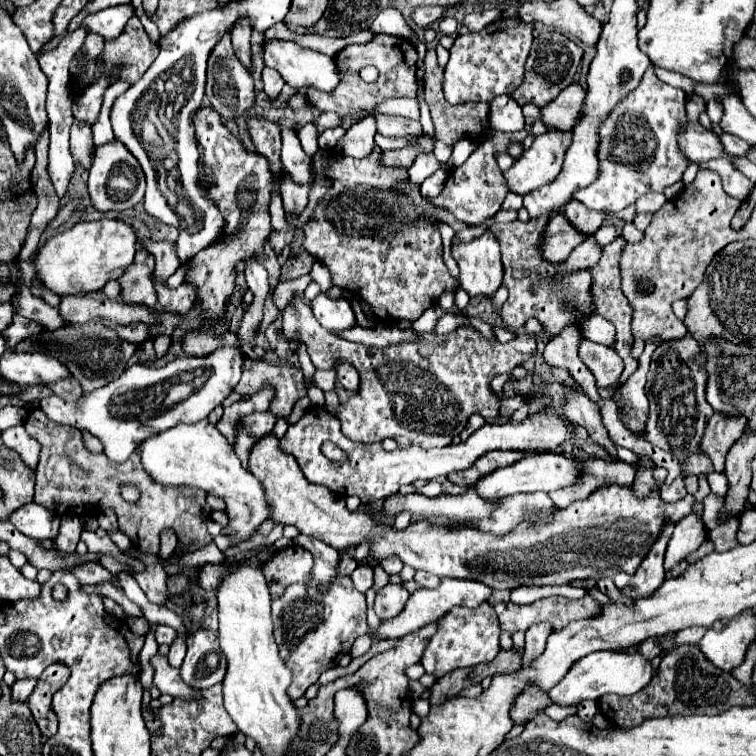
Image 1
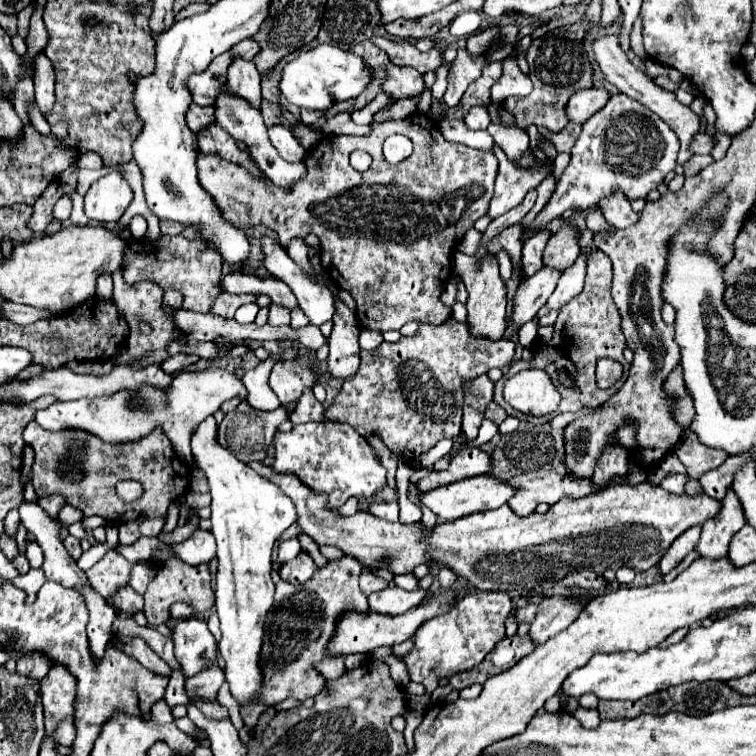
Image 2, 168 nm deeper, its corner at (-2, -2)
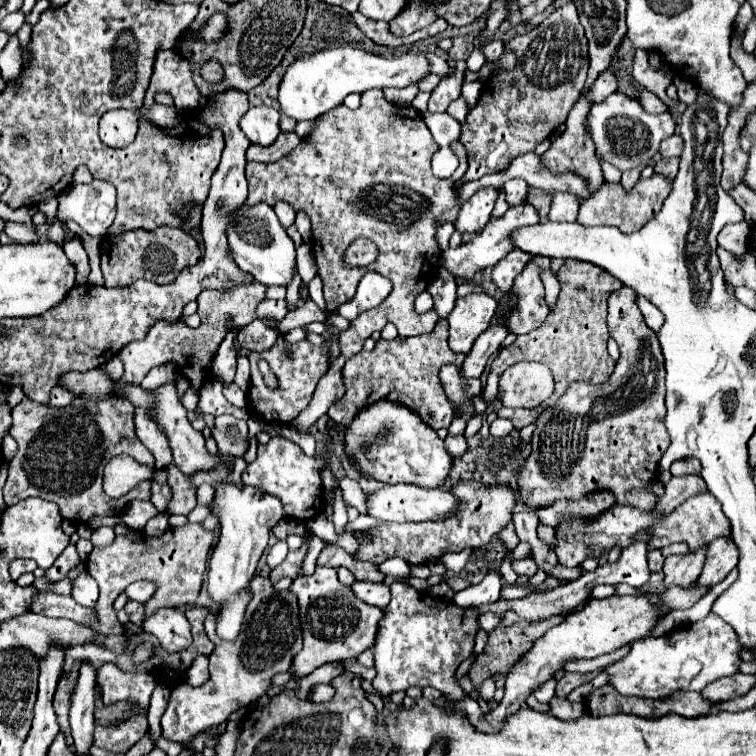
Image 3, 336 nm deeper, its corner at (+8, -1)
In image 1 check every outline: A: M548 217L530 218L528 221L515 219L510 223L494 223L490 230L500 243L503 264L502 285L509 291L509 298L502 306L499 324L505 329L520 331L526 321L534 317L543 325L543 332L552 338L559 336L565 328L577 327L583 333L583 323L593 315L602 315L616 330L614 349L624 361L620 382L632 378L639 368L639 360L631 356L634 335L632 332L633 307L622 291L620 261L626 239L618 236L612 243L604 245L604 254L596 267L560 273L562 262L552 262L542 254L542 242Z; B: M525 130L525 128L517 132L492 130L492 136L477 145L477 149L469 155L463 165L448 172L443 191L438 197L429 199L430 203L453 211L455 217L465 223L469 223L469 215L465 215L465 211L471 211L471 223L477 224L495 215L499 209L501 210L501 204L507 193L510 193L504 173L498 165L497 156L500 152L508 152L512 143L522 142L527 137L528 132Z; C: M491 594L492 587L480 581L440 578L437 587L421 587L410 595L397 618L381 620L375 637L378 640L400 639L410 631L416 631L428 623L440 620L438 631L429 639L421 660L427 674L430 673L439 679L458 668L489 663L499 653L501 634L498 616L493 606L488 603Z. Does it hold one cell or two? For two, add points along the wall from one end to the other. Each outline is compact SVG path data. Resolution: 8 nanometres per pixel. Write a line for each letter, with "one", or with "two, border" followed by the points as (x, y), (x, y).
A: two, border (590, 268), (593, 307), (598, 312)
B: one
C: two, border (487, 602), (483, 601), (473, 607), (453, 606), (440, 620)

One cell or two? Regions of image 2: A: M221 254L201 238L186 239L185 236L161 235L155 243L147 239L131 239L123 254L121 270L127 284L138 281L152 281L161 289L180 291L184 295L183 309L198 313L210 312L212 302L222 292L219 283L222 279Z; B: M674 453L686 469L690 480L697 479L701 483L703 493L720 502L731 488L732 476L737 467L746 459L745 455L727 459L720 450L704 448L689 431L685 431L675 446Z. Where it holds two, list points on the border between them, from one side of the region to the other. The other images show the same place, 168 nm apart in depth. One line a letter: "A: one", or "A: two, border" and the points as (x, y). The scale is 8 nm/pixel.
A: one
B: two, border (727, 459), (718, 467), (707, 470), (698, 480)

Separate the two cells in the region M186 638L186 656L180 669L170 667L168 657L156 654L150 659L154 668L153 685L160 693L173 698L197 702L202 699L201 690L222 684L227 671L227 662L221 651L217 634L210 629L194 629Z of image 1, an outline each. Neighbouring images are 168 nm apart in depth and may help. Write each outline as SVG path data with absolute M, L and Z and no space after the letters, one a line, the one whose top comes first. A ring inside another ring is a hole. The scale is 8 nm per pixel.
M201 627L185 638L186 656L180 668L181 680L199 690L222 684L227 662L217 634Z
M156 654L150 659L150 664L154 668L153 685L160 693L164 693L173 698L197 702L202 699L201 690L190 687L188 683L181 680L180 669L170 667L167 662L168 657Z

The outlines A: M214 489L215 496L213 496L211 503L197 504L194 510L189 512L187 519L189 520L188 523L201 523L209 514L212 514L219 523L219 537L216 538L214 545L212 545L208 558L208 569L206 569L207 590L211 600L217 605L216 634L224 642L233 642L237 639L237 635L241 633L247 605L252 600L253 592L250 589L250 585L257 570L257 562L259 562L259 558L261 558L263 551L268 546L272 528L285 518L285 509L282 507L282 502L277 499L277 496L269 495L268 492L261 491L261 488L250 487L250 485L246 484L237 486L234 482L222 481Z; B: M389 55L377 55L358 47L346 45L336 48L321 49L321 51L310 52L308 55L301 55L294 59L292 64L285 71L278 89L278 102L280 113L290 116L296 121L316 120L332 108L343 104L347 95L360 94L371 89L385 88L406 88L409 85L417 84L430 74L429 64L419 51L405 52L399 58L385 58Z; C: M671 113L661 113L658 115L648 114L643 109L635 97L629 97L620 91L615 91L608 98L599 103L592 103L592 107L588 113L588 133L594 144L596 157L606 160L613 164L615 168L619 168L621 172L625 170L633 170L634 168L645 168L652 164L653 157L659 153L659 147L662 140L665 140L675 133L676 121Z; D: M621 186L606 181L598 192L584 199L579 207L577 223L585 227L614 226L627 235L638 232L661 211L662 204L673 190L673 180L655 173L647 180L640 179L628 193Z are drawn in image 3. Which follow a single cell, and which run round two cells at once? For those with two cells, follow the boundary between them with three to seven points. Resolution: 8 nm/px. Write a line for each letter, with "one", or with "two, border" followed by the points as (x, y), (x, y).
A: one
B: one
C: one
D: one

